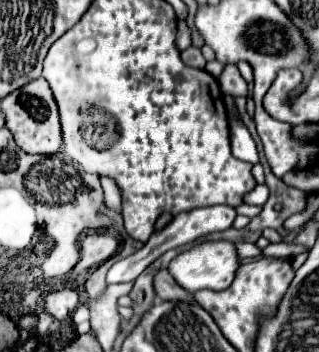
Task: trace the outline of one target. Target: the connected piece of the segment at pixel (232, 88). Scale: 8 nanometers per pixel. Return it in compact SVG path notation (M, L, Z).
M228 64L224 68L222 74L217 78L217 82L224 96L238 98L238 96L247 95L247 82L242 80L242 76L234 64Z

